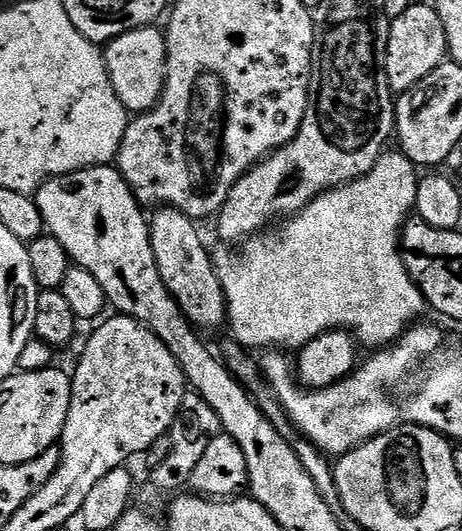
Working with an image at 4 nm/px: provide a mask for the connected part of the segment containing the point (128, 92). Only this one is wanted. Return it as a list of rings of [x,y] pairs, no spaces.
[[[160,27],[136,28],[119,38],[110,40],[103,48],[105,65],[111,78],[111,86],[123,102],[126,112],[136,114],[150,112],[159,102],[167,74],[167,46]]]

